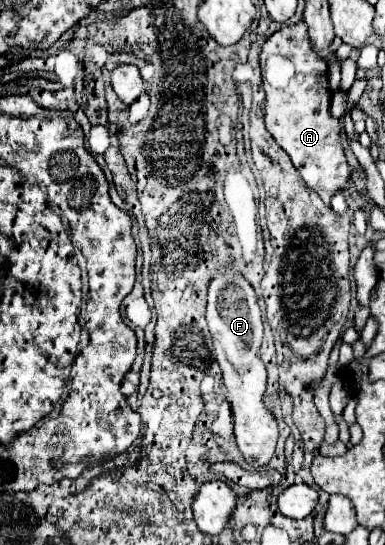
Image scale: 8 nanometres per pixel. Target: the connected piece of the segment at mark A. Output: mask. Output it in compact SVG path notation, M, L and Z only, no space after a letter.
M297 22L295 26L283 26L279 32L275 32L261 48L259 54L259 66L263 74L263 88L265 88L265 126L269 134L277 140L277 144L291 156L293 166L301 172L305 184L315 190L321 200L329 206L331 196L337 190L343 190L351 182L351 172L339 142L339 134L343 124L335 120L329 112L329 100L331 94L327 90L327 64L311 50L307 26L303 22Z

